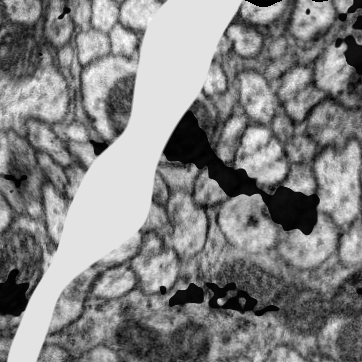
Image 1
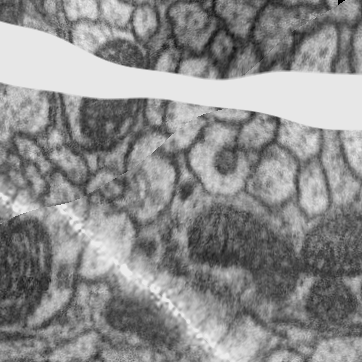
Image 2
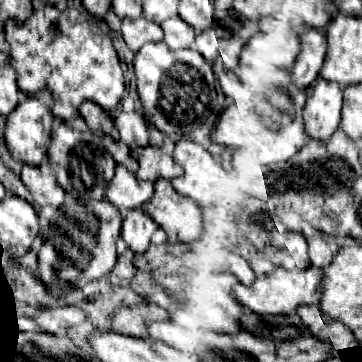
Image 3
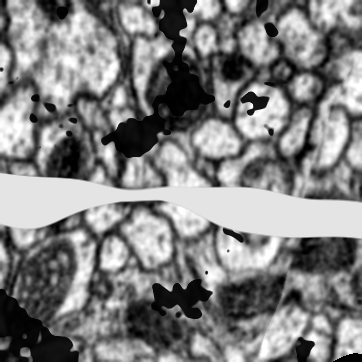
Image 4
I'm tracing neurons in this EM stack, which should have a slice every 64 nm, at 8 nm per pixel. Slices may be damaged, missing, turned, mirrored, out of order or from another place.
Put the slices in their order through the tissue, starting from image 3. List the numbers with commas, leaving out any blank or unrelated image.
3, 4, 2, 1

